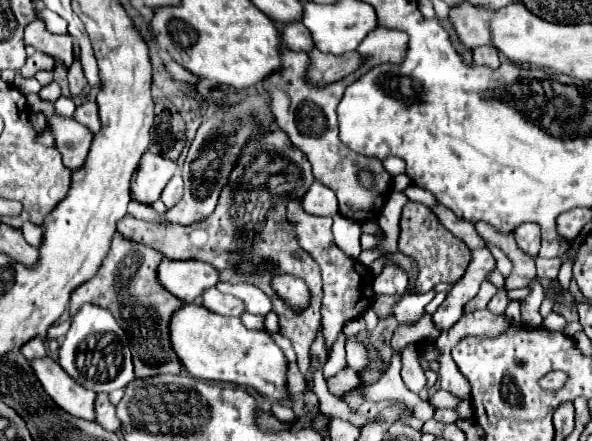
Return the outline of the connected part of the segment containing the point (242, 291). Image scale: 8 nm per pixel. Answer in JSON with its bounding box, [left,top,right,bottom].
[218,283,270,315]

